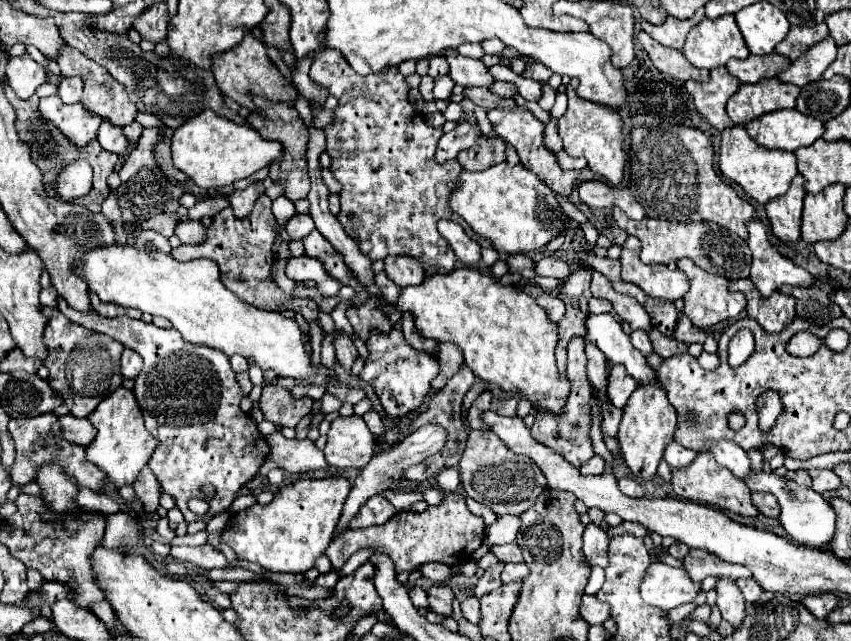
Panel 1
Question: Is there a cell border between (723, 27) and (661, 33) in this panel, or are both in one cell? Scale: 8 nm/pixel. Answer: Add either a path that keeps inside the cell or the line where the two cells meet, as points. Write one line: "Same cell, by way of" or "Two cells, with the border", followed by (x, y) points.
Two cells, with the border (681, 50), (684, 47), (685, 39), (688, 35), (688, 32), (690, 32), (692, 28), (695, 28), (705, 17)

